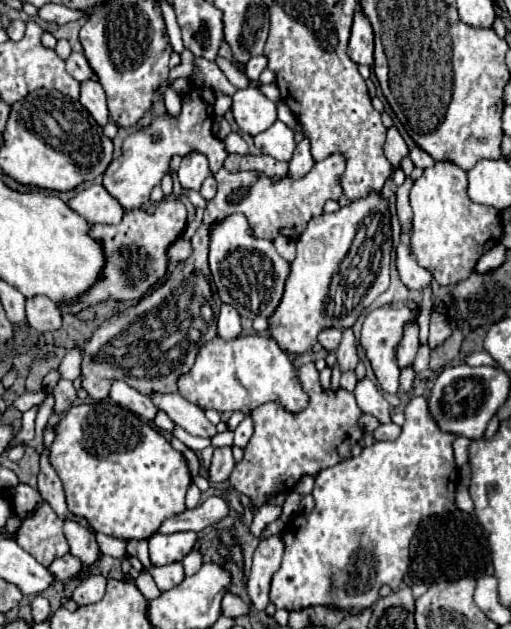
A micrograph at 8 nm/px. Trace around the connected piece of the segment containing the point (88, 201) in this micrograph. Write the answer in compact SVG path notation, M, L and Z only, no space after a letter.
M89 185L87 189L79 191L71 201L69 207L79 213L89 225L93 223L119 223L123 217L123 209L113 199L103 185Z

